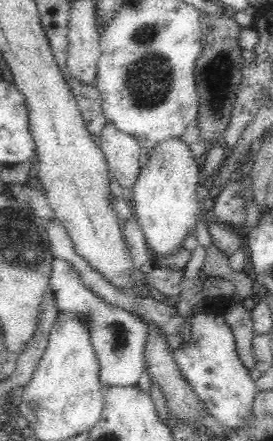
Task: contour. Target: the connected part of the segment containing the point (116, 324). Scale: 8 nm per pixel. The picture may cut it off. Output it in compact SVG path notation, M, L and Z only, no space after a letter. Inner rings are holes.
M55 258L52 261L49 288L58 315L74 315L80 321L86 321L88 325L90 343L94 347L99 363L101 396L106 398L108 390L114 386L125 386L125 388L138 386L144 370L142 352L144 352L144 342L148 334L148 327L142 323L142 319L130 311L106 302L90 290L83 283L75 268L63 258Z

